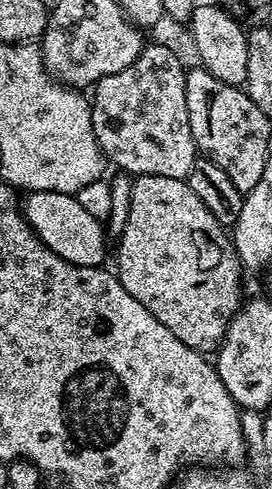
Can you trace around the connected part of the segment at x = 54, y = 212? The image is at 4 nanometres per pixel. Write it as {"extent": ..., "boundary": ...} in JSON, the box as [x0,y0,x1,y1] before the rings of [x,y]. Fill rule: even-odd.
{"extent":[22,190,106,266],"boundary":[[[33,190],[23,199],[22,213],[28,221],[28,226],[62,260],[70,260],[70,264],[79,266],[98,266],[105,260],[104,242],[106,243],[106,230],[101,219],[90,216],[82,204],[71,194]]]}

